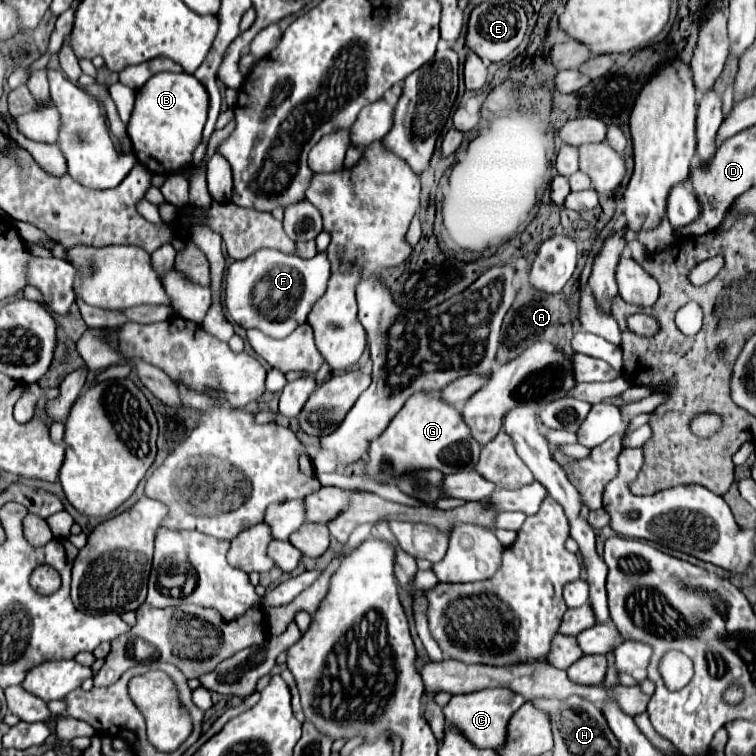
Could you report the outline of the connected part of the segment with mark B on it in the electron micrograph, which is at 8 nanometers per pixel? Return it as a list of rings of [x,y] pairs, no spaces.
[[[155,74],[143,88],[137,90],[133,114],[129,118],[129,138],[137,160],[151,174],[173,174],[191,168],[193,152],[203,140],[203,126],[207,118],[207,92],[191,74]]]

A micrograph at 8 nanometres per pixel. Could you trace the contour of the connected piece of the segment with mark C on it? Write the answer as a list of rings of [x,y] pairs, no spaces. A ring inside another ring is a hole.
[[[491,688],[491,690],[451,696],[451,700],[443,706],[443,714],[447,724],[463,732],[465,738],[473,742],[473,746],[495,748],[495,746],[501,746],[505,740],[509,716],[513,716],[513,712],[519,710],[523,704],[525,704],[525,698],[521,694],[515,694],[513,690],[507,690],[507,688]]]

